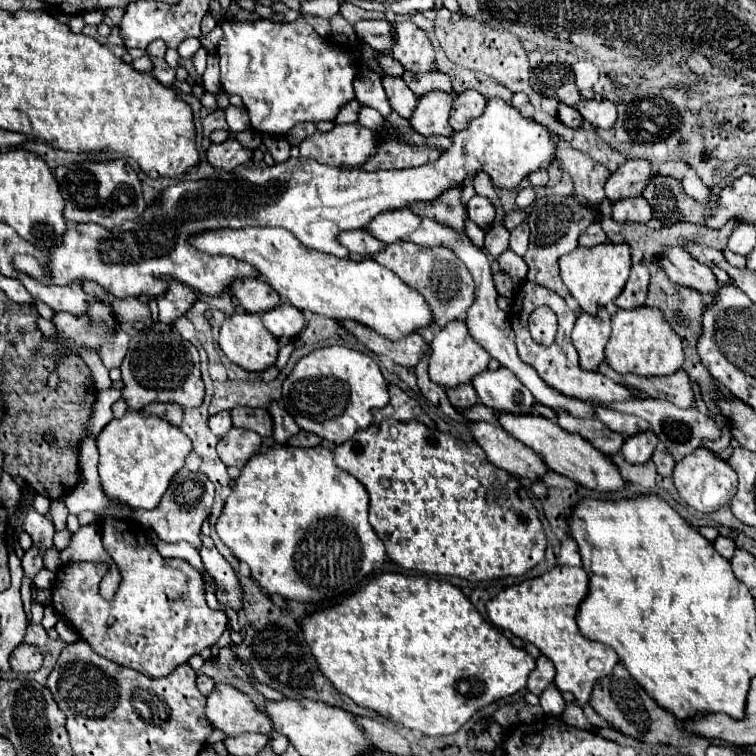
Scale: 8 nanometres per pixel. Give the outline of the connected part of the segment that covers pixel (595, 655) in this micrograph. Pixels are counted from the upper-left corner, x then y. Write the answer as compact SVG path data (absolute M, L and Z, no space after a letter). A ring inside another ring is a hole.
M555 566L543 576L511 586L487 602L489 618L495 626L499 626L501 630L509 630L517 638L523 638L525 642L535 644L549 660L553 660L557 668L555 686L559 690L573 692L579 706L589 702L595 682L603 676L609 676L613 666L619 662L617 654L609 646L591 642L579 632L575 616L587 592L589 576L583 568Z

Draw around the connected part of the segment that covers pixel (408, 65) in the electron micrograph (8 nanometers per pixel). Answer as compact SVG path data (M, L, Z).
M405 20L395 28L397 44L393 46L393 58L399 60L405 70L409 72L431 72L435 62L435 50L427 34L415 26L413 22Z

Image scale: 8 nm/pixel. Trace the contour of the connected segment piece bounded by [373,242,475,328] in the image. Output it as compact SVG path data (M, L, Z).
M397 242L389 244L383 252L373 256L375 262L393 270L405 284L417 288L423 298L429 302L431 310L435 312L435 326L443 328L451 320L463 320L467 308L473 304L475 298L475 284L465 268L465 264L447 248L419 248L411 242Z

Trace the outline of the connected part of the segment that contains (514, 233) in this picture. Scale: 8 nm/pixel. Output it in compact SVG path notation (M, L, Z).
M523 222L519 224L515 230L511 230L511 242L509 242L509 248L523 256L527 252L527 244L529 244L529 226Z

